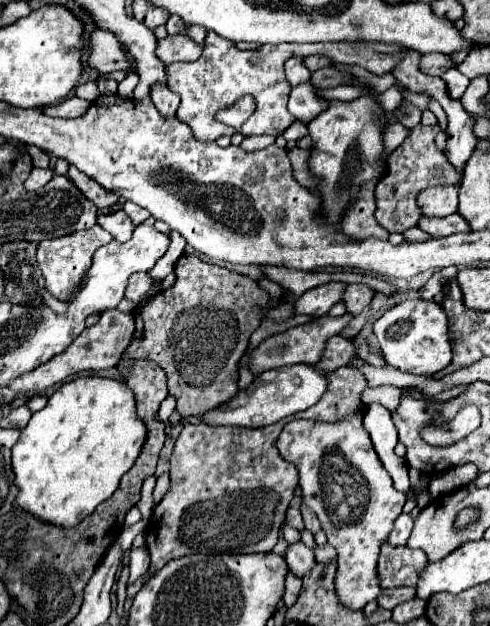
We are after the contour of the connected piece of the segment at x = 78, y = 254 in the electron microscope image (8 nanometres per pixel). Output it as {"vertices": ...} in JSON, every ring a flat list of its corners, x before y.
{"vertices":[[95,224,95,226,89,228,89,230,77,232,77,234,67,234,67,236,61,236,61,238,53,238,53,240,39,242,39,246,37,246,37,264,39,264,41,272,43,272,47,290,49,290,55,298,67,300,67,298,77,290,77,284,81,282,81,278,83,278,85,272,89,270,93,252,95,252,99,246,109,244,109,242,111,242,111,234,109,234,107,230,103,230,99,224]]}

